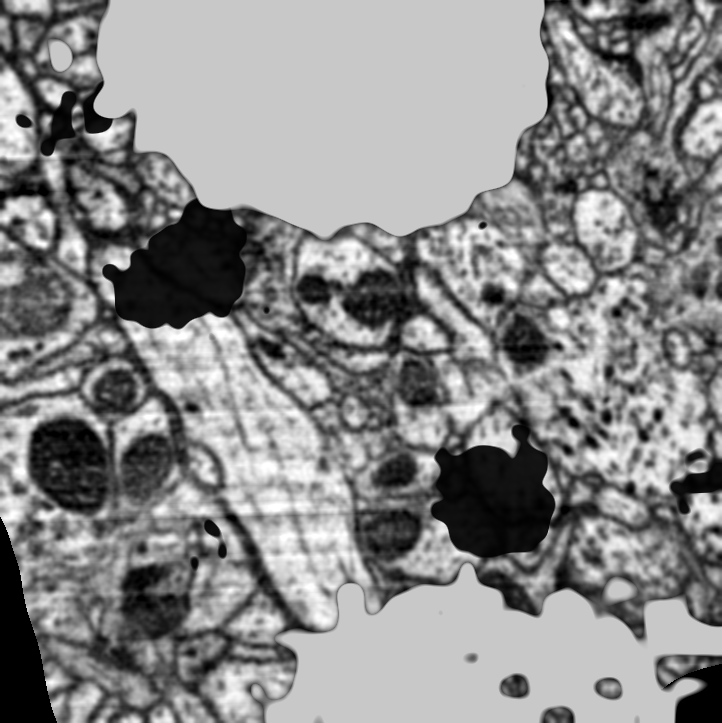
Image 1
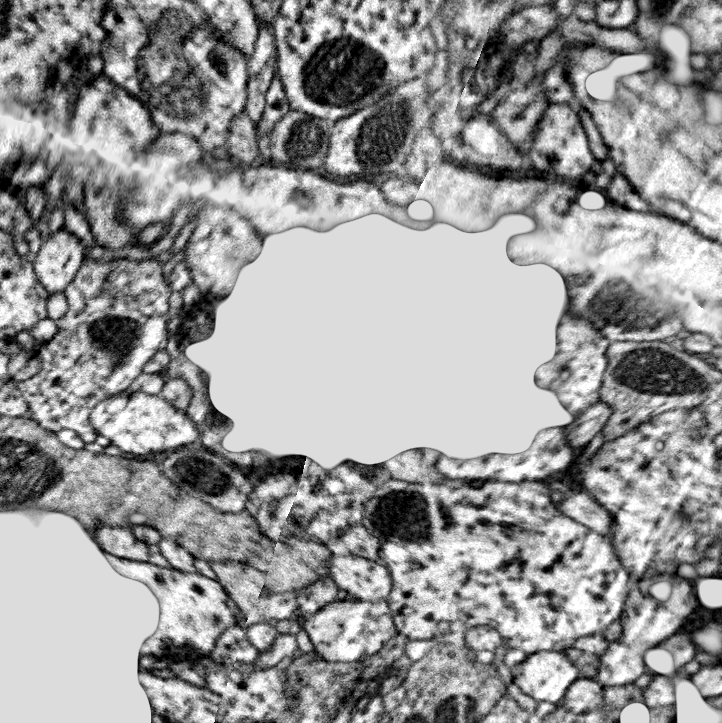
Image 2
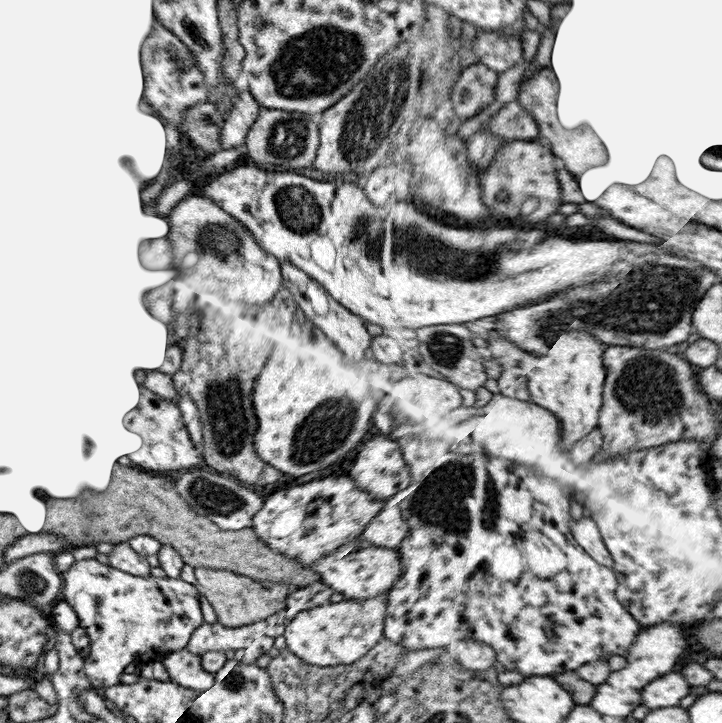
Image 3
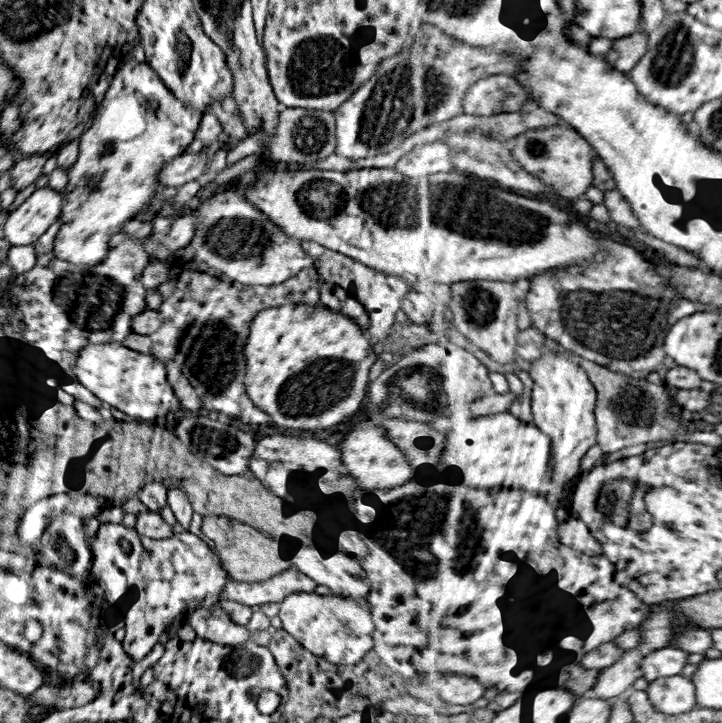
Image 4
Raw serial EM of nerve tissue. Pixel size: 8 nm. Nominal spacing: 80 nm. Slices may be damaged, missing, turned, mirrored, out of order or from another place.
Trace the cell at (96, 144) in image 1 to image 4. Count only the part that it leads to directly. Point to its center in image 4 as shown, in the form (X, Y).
(32, 217)

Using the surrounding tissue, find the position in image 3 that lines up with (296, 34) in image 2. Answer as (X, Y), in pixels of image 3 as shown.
(265, 31)

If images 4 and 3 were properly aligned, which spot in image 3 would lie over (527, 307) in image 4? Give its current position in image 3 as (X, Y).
(494, 335)

